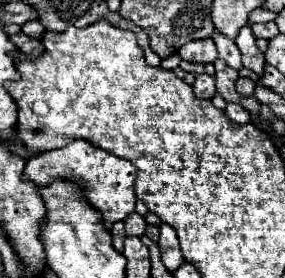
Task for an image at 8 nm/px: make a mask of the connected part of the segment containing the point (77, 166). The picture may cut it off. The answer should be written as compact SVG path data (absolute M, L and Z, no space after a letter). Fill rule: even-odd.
M73 141L61 149L35 155L25 165L25 179L33 181L37 187L47 187L57 179L75 181L83 189L87 203L101 213L103 227L107 231L113 227L113 223L127 219L135 211L135 203L137 203L133 189L135 177L137 177L137 167L133 167L133 163L109 155L103 149L93 147L89 141Z

